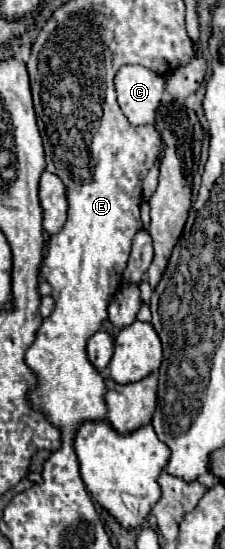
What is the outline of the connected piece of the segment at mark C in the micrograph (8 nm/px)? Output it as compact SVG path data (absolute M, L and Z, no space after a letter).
M126 65L118 71L114 83L126 119L134 127L154 125L156 109L164 93L164 77L140 65Z

